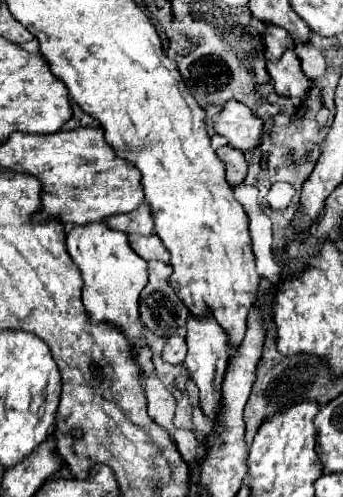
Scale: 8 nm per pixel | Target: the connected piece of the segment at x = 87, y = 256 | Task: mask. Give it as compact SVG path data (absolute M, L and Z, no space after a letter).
M105 221L75 225L67 233L67 251L83 277L83 295L87 317L91 323L111 323L127 337L135 363L139 365L139 355L143 351L145 337L143 325L139 321L139 295L147 285L147 261L131 251L127 235L111 231Z

